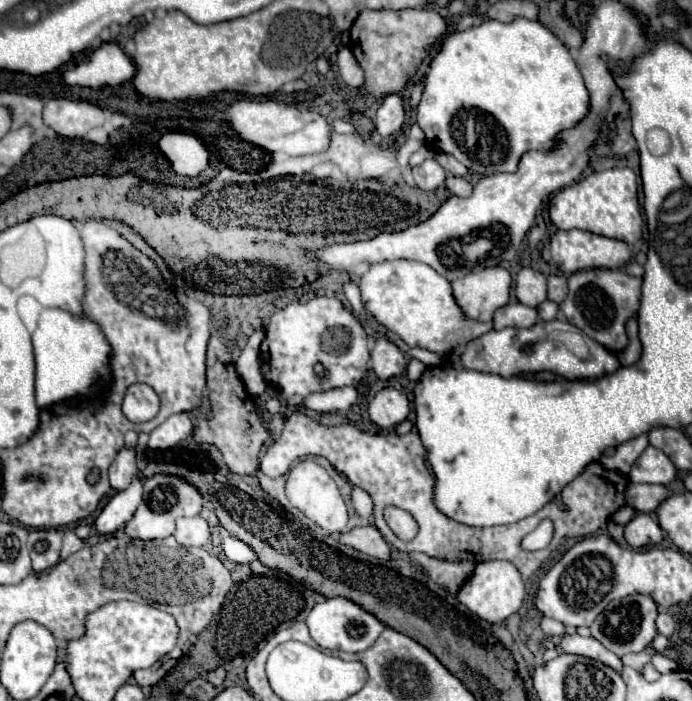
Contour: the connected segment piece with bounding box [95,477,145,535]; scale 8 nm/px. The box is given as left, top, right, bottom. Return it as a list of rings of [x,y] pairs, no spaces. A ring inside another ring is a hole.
[[[135,477],[133,483],[125,491],[115,493],[111,497],[111,501],[105,505],[105,509],[95,519],[95,529],[101,535],[109,535],[125,527],[125,523],[133,517],[135,509],[139,507],[143,499],[143,483],[145,483],[143,477]]]

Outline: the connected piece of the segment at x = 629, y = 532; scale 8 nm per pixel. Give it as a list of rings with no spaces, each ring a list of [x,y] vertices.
[[[637,513],[627,525],[625,525],[625,541],[633,549],[657,545],[663,541],[659,523],[649,513]]]

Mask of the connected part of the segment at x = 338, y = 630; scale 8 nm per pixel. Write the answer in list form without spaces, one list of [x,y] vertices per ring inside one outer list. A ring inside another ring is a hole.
[[[331,597],[315,605],[307,615],[307,627],[309,627],[311,637],[323,649],[347,651],[347,653],[361,653],[369,649],[379,639],[379,633],[385,629],[385,625],[375,615],[367,613],[365,609],[361,609],[359,605],[355,605],[353,601],[345,597]]]

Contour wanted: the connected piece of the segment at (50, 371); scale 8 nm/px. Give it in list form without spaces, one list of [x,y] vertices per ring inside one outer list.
[[[45,309],[41,313],[41,327],[33,333],[33,349],[37,363],[35,395],[39,409],[77,395],[91,395],[91,387],[97,391],[111,375],[111,347],[99,325],[87,317],[75,317],[63,309]]]

